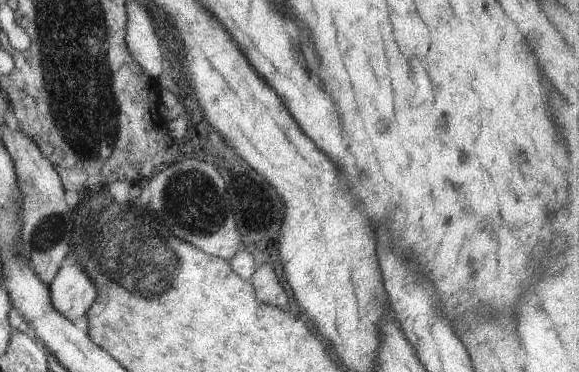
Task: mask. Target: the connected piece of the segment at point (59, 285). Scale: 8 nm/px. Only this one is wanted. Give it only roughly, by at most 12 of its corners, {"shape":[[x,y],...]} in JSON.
{"shape":[[76,261],[62,263],[47,287],[52,308],[70,322],[97,293]]}

